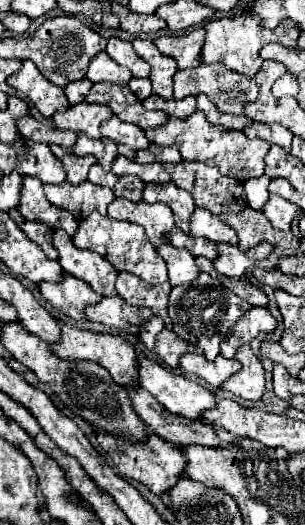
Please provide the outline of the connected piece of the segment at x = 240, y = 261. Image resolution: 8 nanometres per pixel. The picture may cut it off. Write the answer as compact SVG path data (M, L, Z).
M217 242L217 252L219 252L219 258L213 260L215 264L215 270L219 274L225 274L225 276L243 276L247 268L255 266L255 262L267 258L271 252L273 252L273 246L267 244L267 242L259 242L257 246L253 246L253 250L239 250L237 246L231 246L231 244L221 244Z

